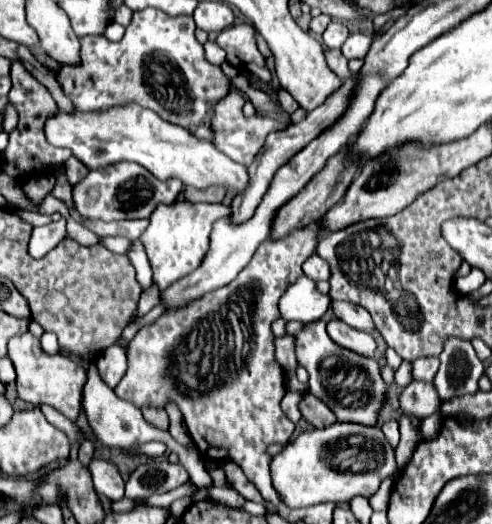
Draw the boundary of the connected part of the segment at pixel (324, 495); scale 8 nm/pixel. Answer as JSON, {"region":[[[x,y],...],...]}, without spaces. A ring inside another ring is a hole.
{"region":[[[336,422],[322,430],[314,428],[302,432],[284,452],[274,456],[270,468],[274,488],[282,494],[284,502],[290,508],[304,508],[322,502],[342,504],[354,496],[370,498],[380,488],[382,480],[396,470],[396,458],[394,448],[378,426]],[[350,436],[354,436],[352,448],[348,446]]]}

